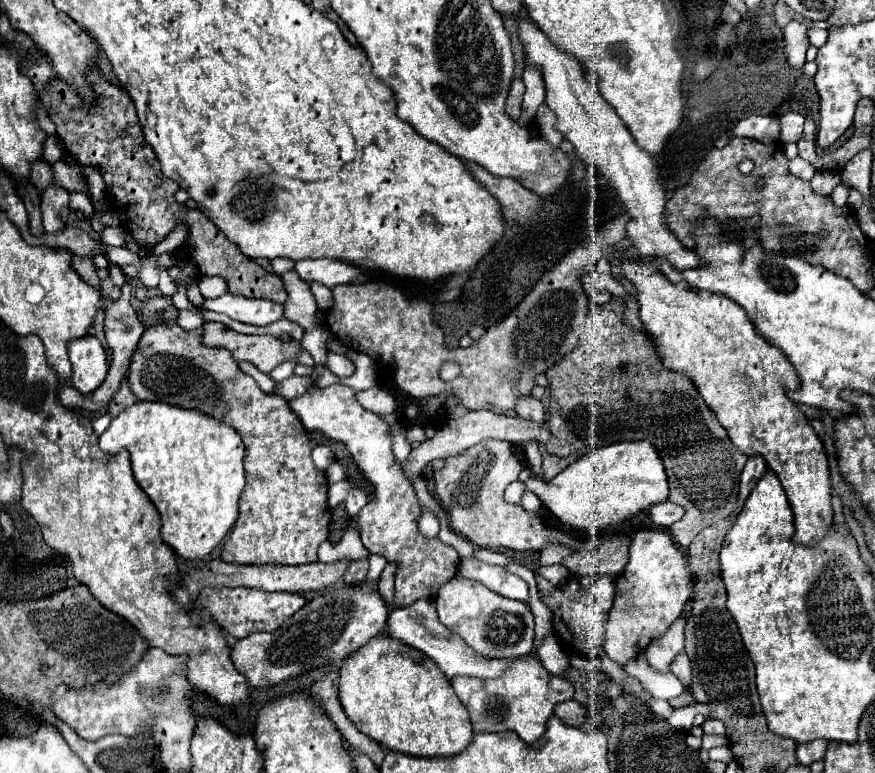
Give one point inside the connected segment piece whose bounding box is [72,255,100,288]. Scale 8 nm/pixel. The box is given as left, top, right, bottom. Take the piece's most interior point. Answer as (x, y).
(84, 266)

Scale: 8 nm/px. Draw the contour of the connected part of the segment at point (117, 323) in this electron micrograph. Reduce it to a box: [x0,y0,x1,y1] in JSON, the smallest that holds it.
[58,284,144,412]

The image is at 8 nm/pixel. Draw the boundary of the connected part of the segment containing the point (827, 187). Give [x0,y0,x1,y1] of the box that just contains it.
[810,172,840,196]

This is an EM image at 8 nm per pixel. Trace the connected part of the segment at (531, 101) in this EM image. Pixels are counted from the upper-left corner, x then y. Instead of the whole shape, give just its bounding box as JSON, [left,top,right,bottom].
[518,64,546,124]

